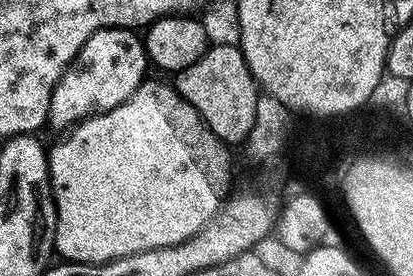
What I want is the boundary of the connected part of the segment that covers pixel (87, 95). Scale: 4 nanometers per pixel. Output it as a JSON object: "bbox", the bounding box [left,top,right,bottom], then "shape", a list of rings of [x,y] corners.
{"bbox":[48,27,149,130],"shape":[[[107,27],[98,30],[75,55],[50,98],[48,126],[68,130],[80,120],[103,114],[123,104],[147,77],[149,60],[142,38],[130,28]]]}

